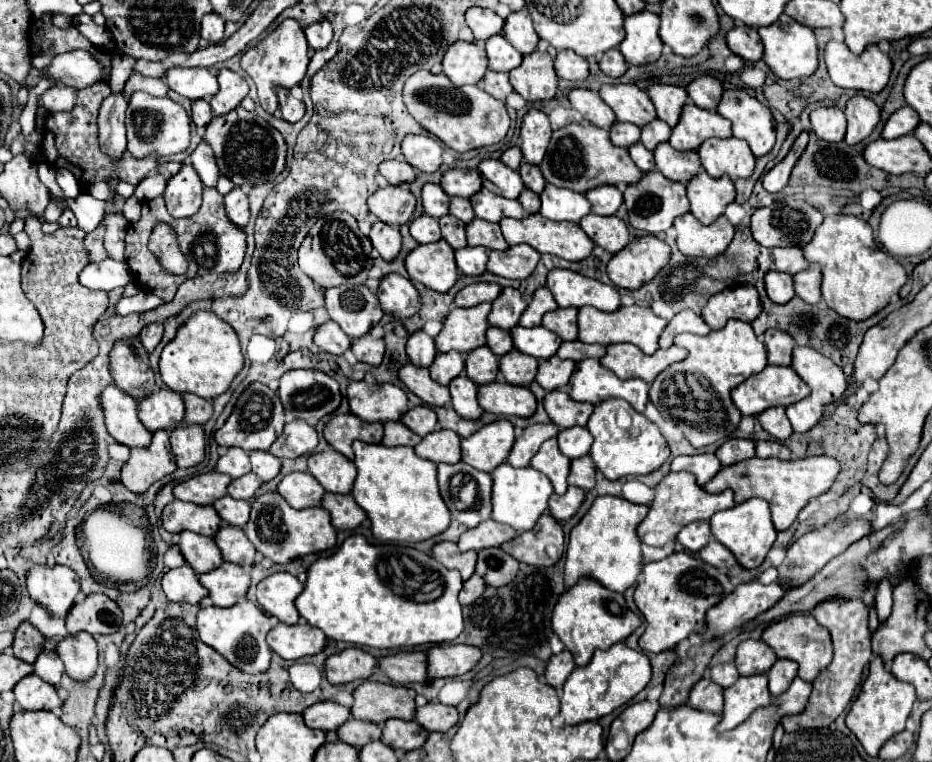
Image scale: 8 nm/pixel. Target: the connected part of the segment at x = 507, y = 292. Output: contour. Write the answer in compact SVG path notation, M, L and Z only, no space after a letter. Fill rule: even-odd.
M504 288L502 294L492 302L492 312L488 316L488 322L490 322L490 326L510 330L512 326L518 324L526 306L528 304L524 302L524 298L518 290Z

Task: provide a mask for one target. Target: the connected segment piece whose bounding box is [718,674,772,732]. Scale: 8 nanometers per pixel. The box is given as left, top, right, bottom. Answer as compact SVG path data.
M766 674L740 676L730 688L724 690L724 712L718 730L734 730L742 722L750 718L750 714L772 702L772 694L768 692Z

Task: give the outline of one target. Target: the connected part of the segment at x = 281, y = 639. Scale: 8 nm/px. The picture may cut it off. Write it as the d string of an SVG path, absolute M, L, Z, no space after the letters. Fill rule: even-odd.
M276 624L268 632L268 646L284 660L300 660L324 650L326 634L310 624Z

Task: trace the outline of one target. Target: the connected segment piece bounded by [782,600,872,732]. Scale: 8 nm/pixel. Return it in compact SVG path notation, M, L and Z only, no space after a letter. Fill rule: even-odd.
M828 600L820 606L816 606L810 612L822 626L826 626L832 634L834 642L834 658L824 668L818 678L814 680L814 690L810 694L810 702L804 714L800 716L790 716L784 718L782 726L786 732L800 730L800 728L826 728L830 726L846 708L850 702L854 688L860 682L864 666L870 662L872 650L870 650L870 630L868 630L868 608L864 606L862 600L850 600L850 602L840 602L840 600Z

